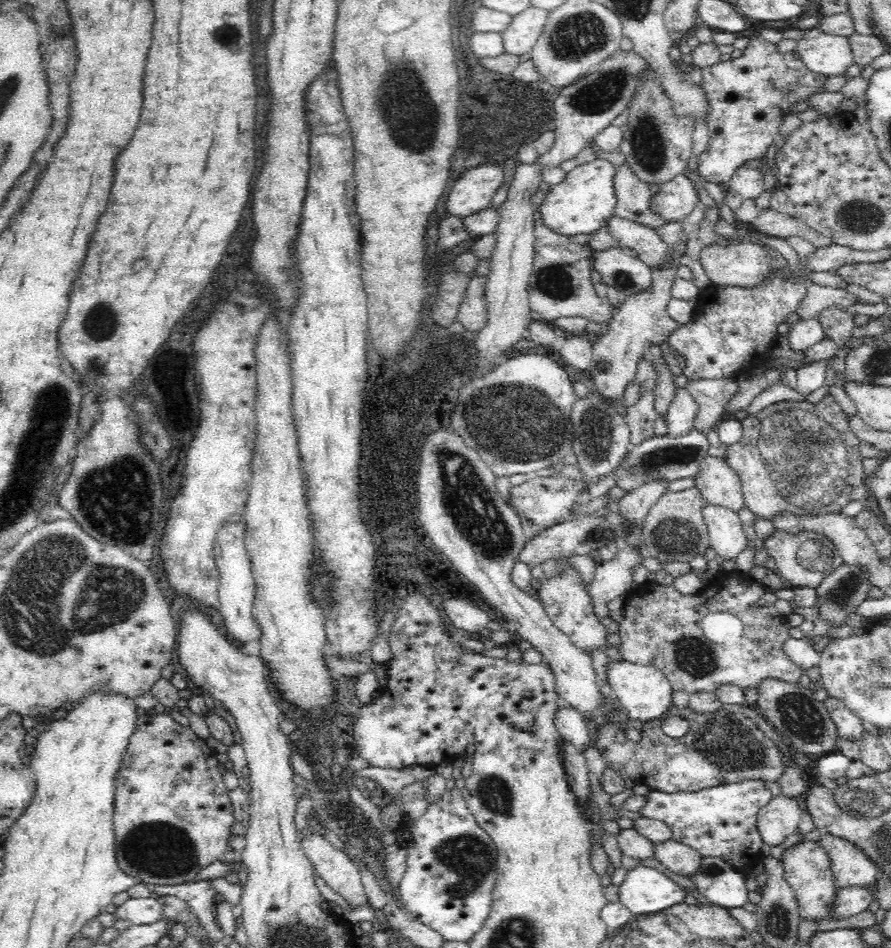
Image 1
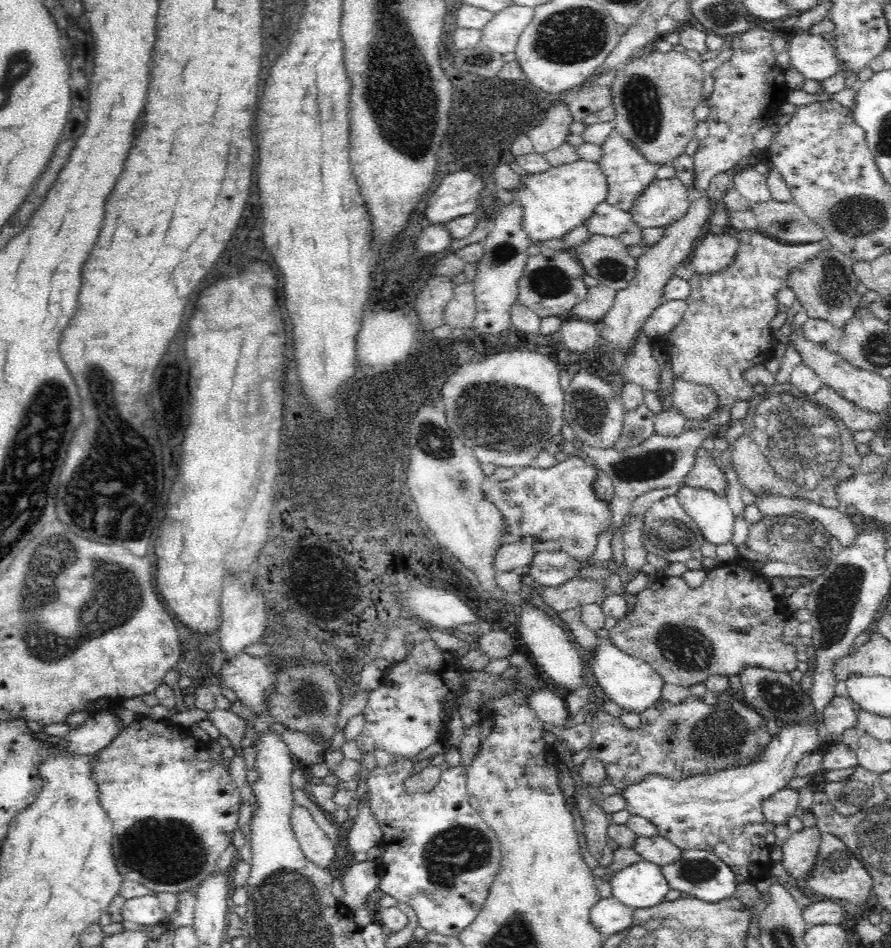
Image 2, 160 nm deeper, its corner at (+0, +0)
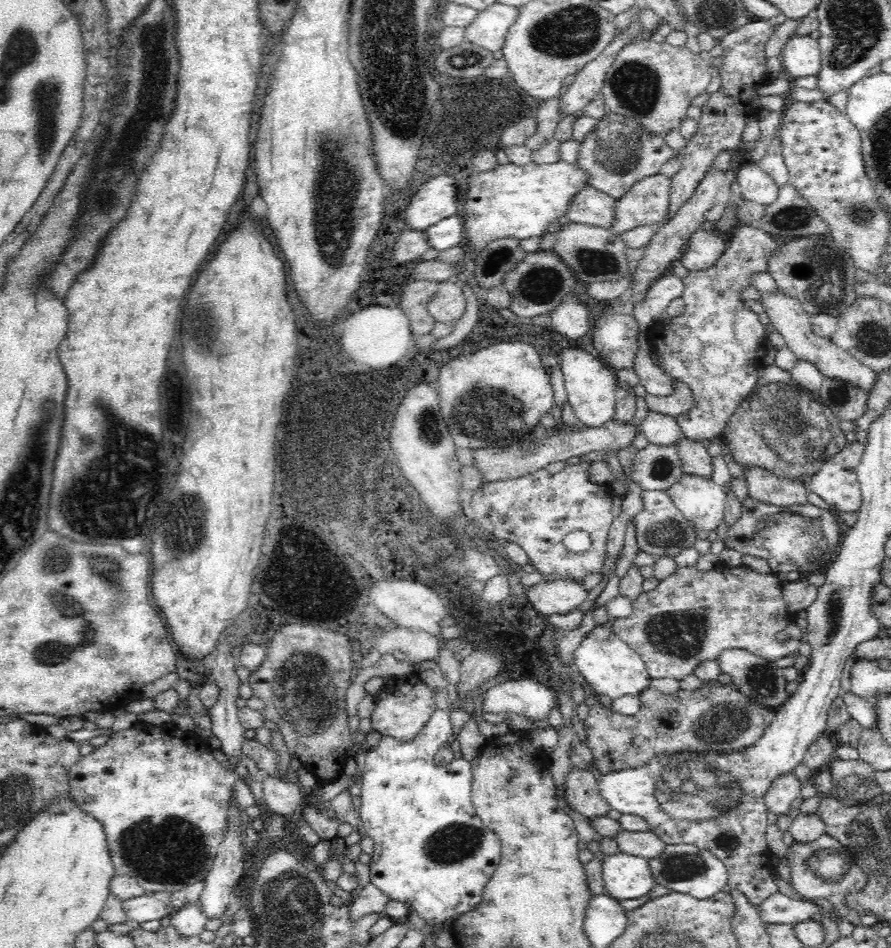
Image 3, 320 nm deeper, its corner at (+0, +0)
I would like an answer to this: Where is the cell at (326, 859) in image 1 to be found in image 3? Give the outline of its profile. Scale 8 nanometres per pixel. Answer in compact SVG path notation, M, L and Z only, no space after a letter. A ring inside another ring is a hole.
M263 775L262 777L263 802L275 814L297 814L305 804L305 797L295 783L283 780L281 777Z

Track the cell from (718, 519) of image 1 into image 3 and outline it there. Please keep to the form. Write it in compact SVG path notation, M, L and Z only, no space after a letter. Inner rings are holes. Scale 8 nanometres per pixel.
M685 473L667 492L684 518L694 527L709 534L716 531L723 521L726 492L711 478Z

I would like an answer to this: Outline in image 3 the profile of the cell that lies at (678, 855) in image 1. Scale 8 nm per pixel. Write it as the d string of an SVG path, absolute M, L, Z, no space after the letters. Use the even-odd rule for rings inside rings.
M622 829L615 839L620 852L643 859L657 859L658 856L664 854L666 848L666 843L650 830L630 832Z

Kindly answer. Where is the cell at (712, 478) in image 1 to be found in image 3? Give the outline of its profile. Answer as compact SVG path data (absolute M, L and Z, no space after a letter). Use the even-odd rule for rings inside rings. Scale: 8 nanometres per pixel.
M686 437L678 440L675 444L684 473L699 478L712 478L712 456L707 452L706 446Z

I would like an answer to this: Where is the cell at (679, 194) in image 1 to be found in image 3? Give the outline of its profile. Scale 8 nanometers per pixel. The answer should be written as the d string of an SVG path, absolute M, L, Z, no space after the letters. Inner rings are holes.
M660 173L634 183L617 200L616 222L609 231L621 235L637 226L663 225L671 210L671 186L671 178Z

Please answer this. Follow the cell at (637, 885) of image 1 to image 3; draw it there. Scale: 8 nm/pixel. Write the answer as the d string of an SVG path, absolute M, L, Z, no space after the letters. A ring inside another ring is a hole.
M620 852L618 854L606 855L600 863L604 887L606 887L608 895L618 901L638 899L648 895L657 884L650 871L649 859Z

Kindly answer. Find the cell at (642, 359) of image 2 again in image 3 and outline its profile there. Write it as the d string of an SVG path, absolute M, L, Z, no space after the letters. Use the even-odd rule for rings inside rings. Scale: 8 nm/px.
M605 308L595 320L592 338L596 352L616 370L632 370L640 332L633 315Z

